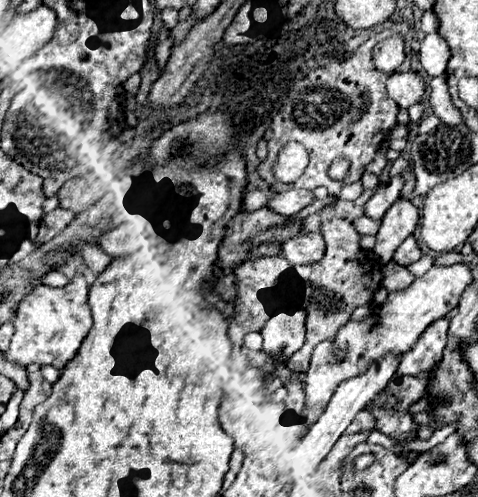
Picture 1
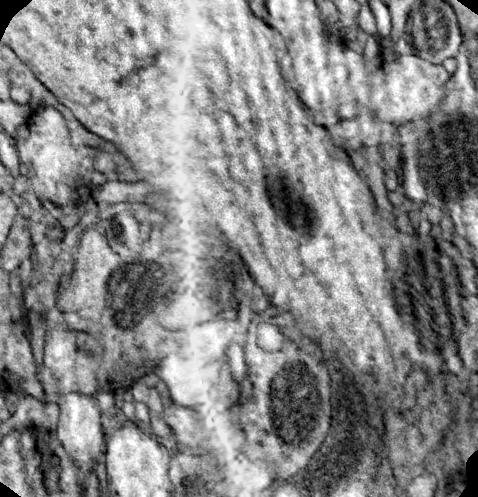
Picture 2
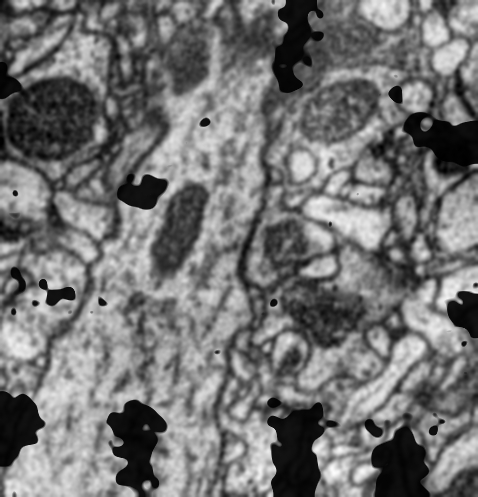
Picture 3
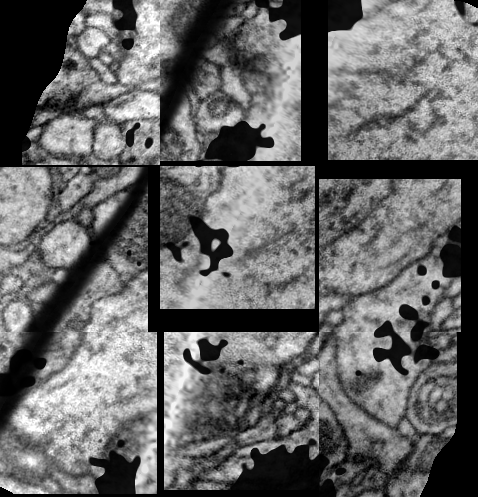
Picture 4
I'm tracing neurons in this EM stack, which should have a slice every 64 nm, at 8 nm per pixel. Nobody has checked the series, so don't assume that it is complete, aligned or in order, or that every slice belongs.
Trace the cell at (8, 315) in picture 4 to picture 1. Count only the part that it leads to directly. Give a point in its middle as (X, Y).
(406, 89)

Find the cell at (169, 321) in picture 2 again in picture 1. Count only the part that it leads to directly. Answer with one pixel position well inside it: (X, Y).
(309, 249)

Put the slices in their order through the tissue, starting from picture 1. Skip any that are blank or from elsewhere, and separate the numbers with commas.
1, 3, 2, 4

